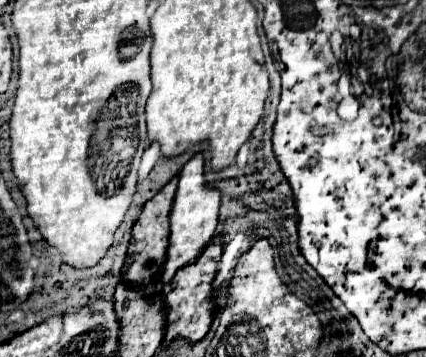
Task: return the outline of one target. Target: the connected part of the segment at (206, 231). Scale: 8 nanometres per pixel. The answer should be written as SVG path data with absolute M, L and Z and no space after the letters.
M202 153L194 155L182 169L178 177L178 189L170 211L170 243L166 253L166 263L160 281L168 283L174 273L198 259L202 249L212 241L218 227L218 207L220 207L220 191L210 189L204 181L204 159Z

